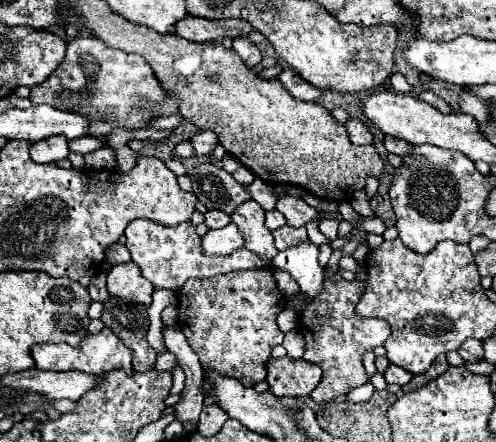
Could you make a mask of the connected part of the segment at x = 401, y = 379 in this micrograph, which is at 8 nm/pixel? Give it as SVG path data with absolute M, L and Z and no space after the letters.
M390 364L388 368L386 368L386 372L384 372L384 378L386 378L386 382L394 382L394 384L398 384L398 386L404 386L404 384L408 384L410 382L410 378L412 378L412 374L408 374L404 368L400 368L400 366L394 366L394 364Z

